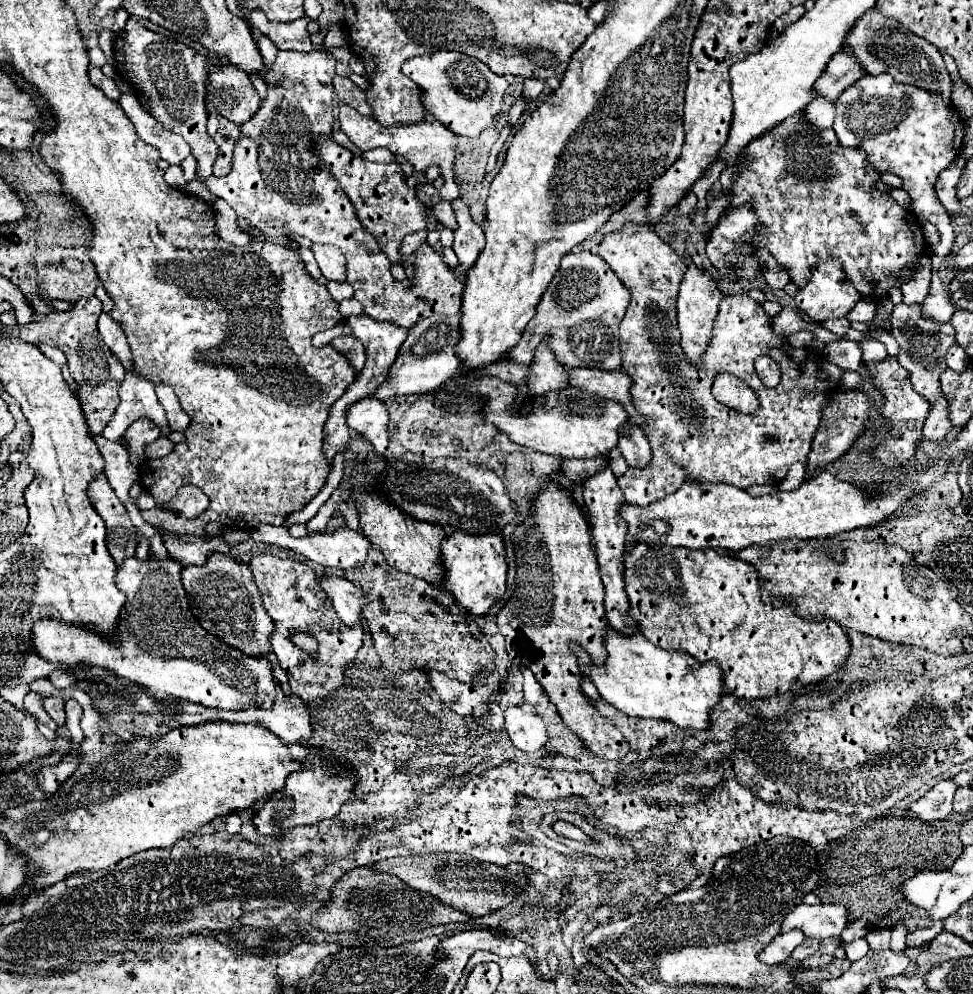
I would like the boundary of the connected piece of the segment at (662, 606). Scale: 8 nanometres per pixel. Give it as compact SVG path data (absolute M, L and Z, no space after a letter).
M630 549L626 553L626 593L630 597L630 615L638 617L642 635L648 641L662 649L688 653L698 661L716 661L726 675L726 689L748 701L798 691L806 685L818 685L850 655L850 639L838 623L802 621L800 617L794 617L790 607L774 609L766 605L760 599L760 577L754 565L714 549Z

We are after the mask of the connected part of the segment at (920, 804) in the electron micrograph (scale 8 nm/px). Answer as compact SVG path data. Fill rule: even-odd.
M952 779L940 781L930 791L926 791L918 801L910 803L908 811L920 817L922 821L946 819L950 815L954 793L956 793L956 783Z

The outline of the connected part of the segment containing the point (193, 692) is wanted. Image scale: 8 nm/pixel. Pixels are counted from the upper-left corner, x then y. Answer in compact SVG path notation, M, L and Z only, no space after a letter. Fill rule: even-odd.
M158 527L158 533L164 539L164 547L168 549L168 553L174 557L168 559L156 559L156 557L148 557L148 559L126 559L120 567L118 567L118 579L122 579L122 593L128 597L122 615L120 615L120 627L118 633L114 637L114 641L108 641L104 637L94 635L94 631L90 629L82 629L80 625L62 625L58 621L50 621L50 619L42 619L34 625L32 629L32 645L38 651L40 657L44 657L46 661L60 661L66 665L98 665L98 667L106 667L108 671L116 673L118 677L124 677L128 681L134 681L142 687L148 687L154 693L162 693L162 697L176 697L176 699L184 699L184 701L192 701L192 703L200 703L204 707L216 707L216 709L250 709L250 707L258 707L258 709L272 709L274 705L274 697L276 697L276 687L278 681L274 677L272 665L268 659L256 659L256 657L246 657L244 653L238 653L234 649L230 649L228 645L222 645L222 641L218 641L214 635L210 635L208 631L204 631L200 627L198 621L194 621L190 609L188 609L188 599L186 599L186 591L182 587L180 581L180 571L182 565L200 565L202 561L206 561L206 557L212 551L222 551L228 553L228 541L224 537L196 537L196 535L174 535L168 533L164 529Z

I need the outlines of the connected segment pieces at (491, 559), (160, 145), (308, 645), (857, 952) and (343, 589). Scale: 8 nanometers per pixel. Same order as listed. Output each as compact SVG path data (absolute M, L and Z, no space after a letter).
M454 531L446 541L442 541L442 563L446 569L444 585L450 589L454 599L474 617L486 615L494 603L504 597L506 591L506 549L504 549L504 535L490 533L490 535L470 535L462 531Z
M114 77L118 89L120 89L120 107L124 109L124 113L128 115L128 119L134 123L136 133L142 141L146 141L148 145L156 147L160 151L160 157L164 161L168 161L170 165L180 165L188 155L190 155L190 147L186 145L186 141L182 141L182 137L170 133L168 129L164 129L134 97L132 89L128 89L126 81L122 81L122 77Z
M296 631L296 633L290 635L290 639L292 639L292 643L296 647L300 647L306 653L310 653L310 657L316 657L318 655L318 641L312 635L302 633L302 631Z
M854 939L852 943L846 943L846 945L842 945L842 947L844 947L846 957L848 957L850 961L858 961L858 959L864 957L864 955L868 953L868 949L870 949L864 939Z
M320 577L320 585L346 627L362 623L362 607L368 603L368 597L360 587L342 577Z

